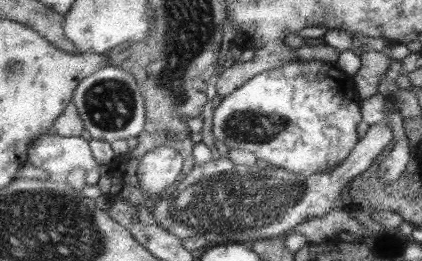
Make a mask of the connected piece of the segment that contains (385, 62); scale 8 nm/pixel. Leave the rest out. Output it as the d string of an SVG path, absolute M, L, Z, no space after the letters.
M369 51L363 53L360 58L361 69L353 75L353 81L362 101L377 94L380 77L388 72L392 57L384 53Z

